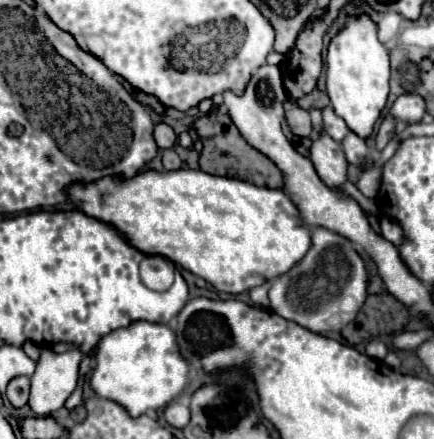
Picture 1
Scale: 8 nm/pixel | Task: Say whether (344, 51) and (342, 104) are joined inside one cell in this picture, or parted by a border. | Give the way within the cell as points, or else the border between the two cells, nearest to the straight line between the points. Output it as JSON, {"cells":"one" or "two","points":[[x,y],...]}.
{"cells":"one","points":[[347,104]]}

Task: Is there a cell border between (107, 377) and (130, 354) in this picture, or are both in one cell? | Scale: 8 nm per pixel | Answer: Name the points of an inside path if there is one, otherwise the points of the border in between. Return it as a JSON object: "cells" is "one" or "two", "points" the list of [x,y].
{"cells":"one","points":[[124,364]]}

